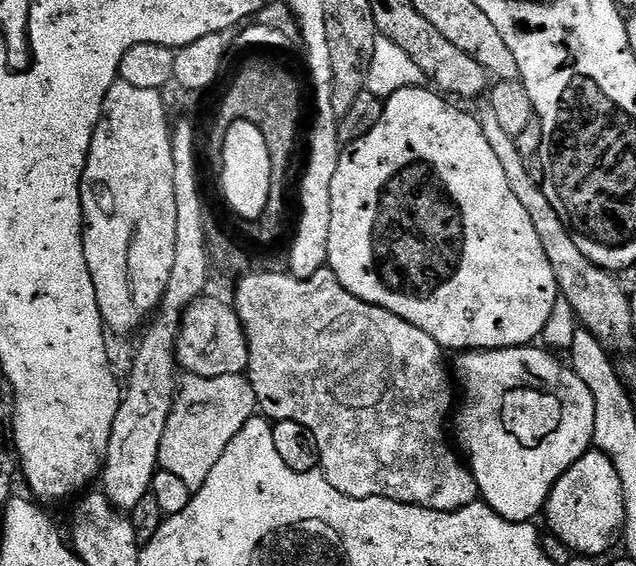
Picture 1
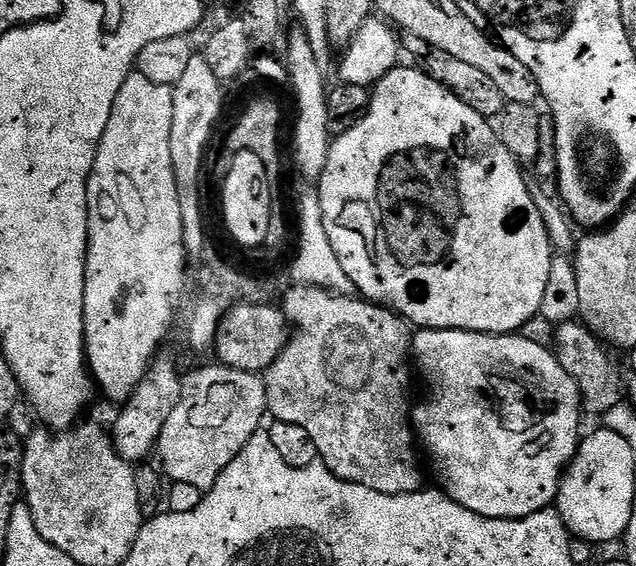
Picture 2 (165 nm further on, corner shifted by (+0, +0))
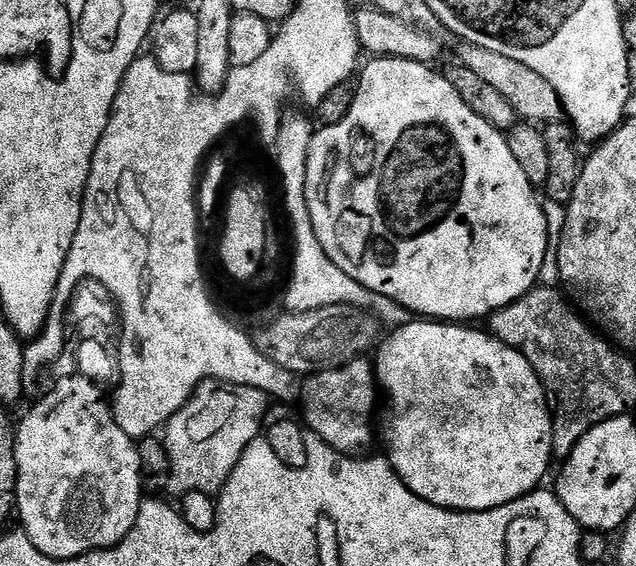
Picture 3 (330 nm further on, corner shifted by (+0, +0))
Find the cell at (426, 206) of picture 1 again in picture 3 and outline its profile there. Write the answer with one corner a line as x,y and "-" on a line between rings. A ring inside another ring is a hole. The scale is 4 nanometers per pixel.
382,56
379,58
369,59
369,64
363,65
362,71
358,76
356,84
356,98
354,106
350,108
350,114
346,118
342,118
342,122
334,122
333,124
325,124
313,135
310,154
308,155
308,166
306,168
306,198
308,199
308,209
310,210
310,218
314,230
318,234
318,242
322,242
322,250
326,250
326,254
332,258
332,261
343,270
346,274
350,274
350,278
354,278
354,282
358,282
362,286
368,288
369,293
384,296
385,301
393,300
398,302
403,308
407,308
409,312
420,318
431,318
436,322
476,322
472,320
480,320
491,317
492,313
500,308
510,306
518,298
522,298
526,293
531,292
537,287
540,271
543,266
543,259
546,258
546,252
550,247
550,235
548,232
547,218
544,213
544,205
541,197
536,197
537,189
530,182
530,178
526,178
526,170
522,170
522,166
518,162
518,158
514,156
514,150
510,150
508,145
508,137
503,132
499,132
490,122
486,122
486,118
482,118
478,113
470,108
466,102
460,97
460,92
452,83
448,81
447,75
443,71
435,72
435,67
428,64
420,64
416,60
403,60
400,56

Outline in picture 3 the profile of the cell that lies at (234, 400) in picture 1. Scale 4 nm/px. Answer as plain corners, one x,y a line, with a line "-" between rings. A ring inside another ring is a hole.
205,380
186,406
182,406
182,410
178,410
166,425
166,443
172,467
168,488
177,494
220,493
250,442
261,435
268,404
270,398
260,388
231,384
225,380

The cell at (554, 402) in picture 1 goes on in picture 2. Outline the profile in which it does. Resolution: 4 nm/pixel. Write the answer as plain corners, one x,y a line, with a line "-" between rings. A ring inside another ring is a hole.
426,328
417,331
410,340
410,356
418,369
418,376
424,379
428,387
428,401
412,408
412,426
416,439
428,451
432,464
436,467
436,476
440,479
439,487
458,506
466,506
466,510
474,510
474,514
482,514
495,520
525,520
535,512
543,513
544,508
553,507
556,495
560,493
560,482
572,459
576,457
576,449
580,447
580,416
582,417
582,401
580,391
562,370
555,351
551,347
543,348
536,340
527,340
524,334
489,334
487,332
463,332
457,328

